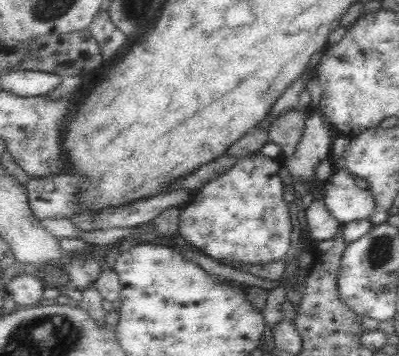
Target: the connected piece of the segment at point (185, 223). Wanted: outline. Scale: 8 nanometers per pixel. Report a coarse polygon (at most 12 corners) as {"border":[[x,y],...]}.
{"border":[[237,159],[179,207],[175,235],[214,262],[284,261],[282,163]]}

